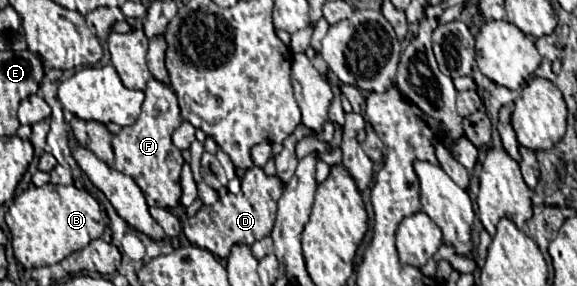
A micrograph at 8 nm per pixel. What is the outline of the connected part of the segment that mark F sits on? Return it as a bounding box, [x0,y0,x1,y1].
[112,78,184,210]

